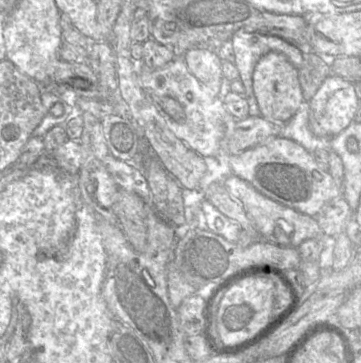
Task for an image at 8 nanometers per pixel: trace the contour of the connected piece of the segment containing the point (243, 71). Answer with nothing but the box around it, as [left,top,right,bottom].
[232,30,303,109]

